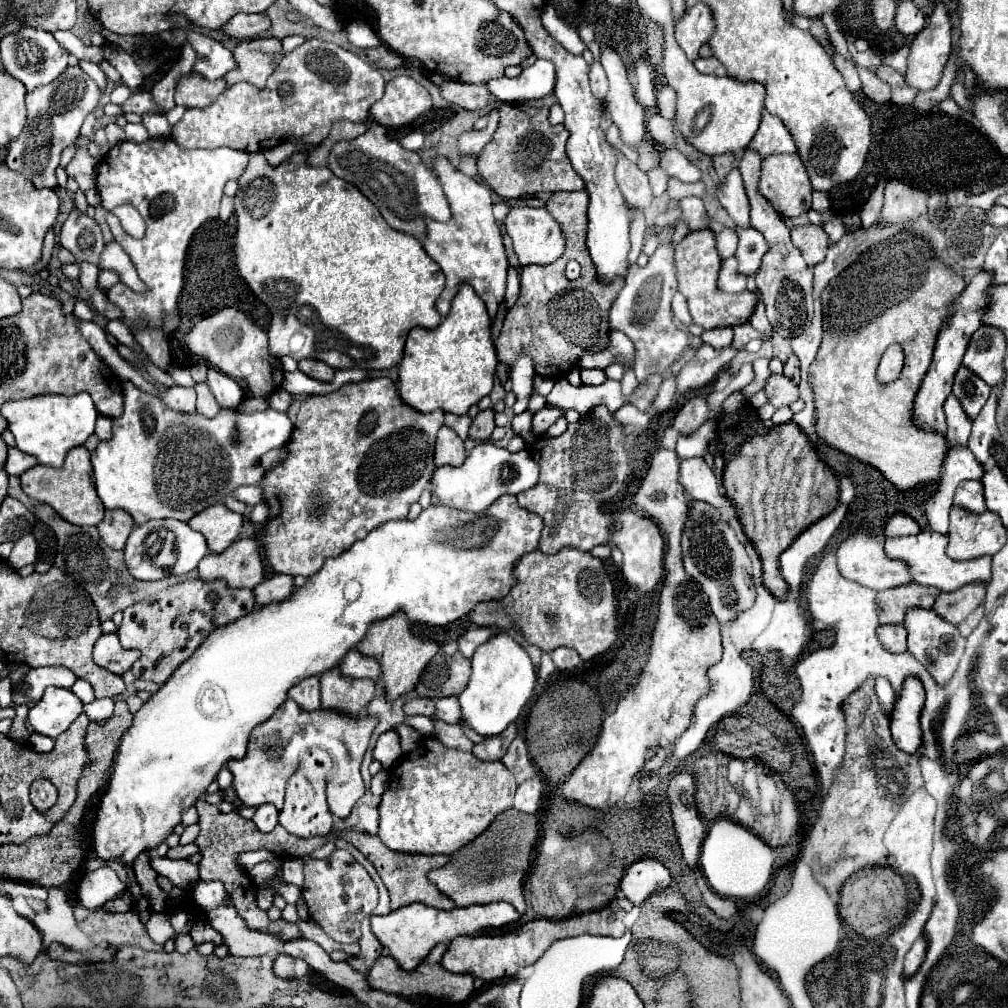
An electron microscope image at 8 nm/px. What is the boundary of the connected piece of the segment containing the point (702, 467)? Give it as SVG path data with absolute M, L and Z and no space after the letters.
M682 458L678 482L692 500L704 500L714 508L724 508L730 504L728 498L720 496L716 476L704 458Z

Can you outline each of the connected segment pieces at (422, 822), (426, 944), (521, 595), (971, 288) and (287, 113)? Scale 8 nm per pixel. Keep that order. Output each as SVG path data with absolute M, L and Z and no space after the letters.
M424 736L416 750L406 754L388 776L388 790L382 794L380 810L380 840L398 852L412 854L452 854L478 834L482 834L496 814L512 808L518 784L510 770L498 762L482 762L472 752L444 748L434 736Z
M494 902L494 904L476 904L468 908L454 908L454 910L438 910L426 904L408 904L402 906L386 916L372 916L372 932L378 942L388 948L388 952L396 958L396 962L404 970L414 970L430 950L444 942L450 944L456 936L476 936L484 928L500 928L504 924L516 922L520 914L508 902Z
M562 548L558 554L548 556L534 550L520 558L514 576L518 582L506 598L476 604L470 614L474 624L496 630L516 628L530 644L546 652L566 646L574 648L584 660L606 652L616 642L614 588L602 562L592 554Z
M982 270L976 274L970 284L964 288L964 292L950 304L952 314L944 320L938 338L936 338L936 348L934 348L934 358L932 364L920 384L920 390L914 400L914 422L926 430L936 430L940 434L946 434L946 416L944 416L944 400L952 392L952 380L956 370L962 364L962 354L966 354L966 342L970 342L970 336L982 326L982 316L986 314L990 306L990 294L986 292L990 286L990 272Z
M306 40L282 58L282 64L276 66L264 90L238 82L226 88L204 110L186 108L184 118L172 126L172 136L186 150L226 146L244 152L262 152L268 146L298 140L308 146L320 144L334 122L366 122L372 104L384 94L384 84L378 68L356 54L322 40Z

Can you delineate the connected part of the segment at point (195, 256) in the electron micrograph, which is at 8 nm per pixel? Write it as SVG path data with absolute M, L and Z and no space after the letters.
M234 218L228 222L222 220L210 220L204 224L196 238L190 244L188 256L186 256L186 274L184 274L184 290L180 296L180 316L188 318L204 318L214 314L216 310L224 306L240 306L242 312L246 312L258 326L264 330L270 326L270 310L266 310L266 304L260 302L254 292L246 286L244 278L236 270L234 262L234 232L236 222Z

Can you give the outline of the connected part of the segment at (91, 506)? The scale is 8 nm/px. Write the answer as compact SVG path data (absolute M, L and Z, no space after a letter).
M76 446L68 452L66 462L62 468L54 466L44 466L36 464L34 468L26 470L20 476L22 490L40 502L50 504L66 522L76 524L76 526L96 526L104 518L104 506L102 500L96 494L94 480L92 480L92 464L90 464L90 452L86 446Z

